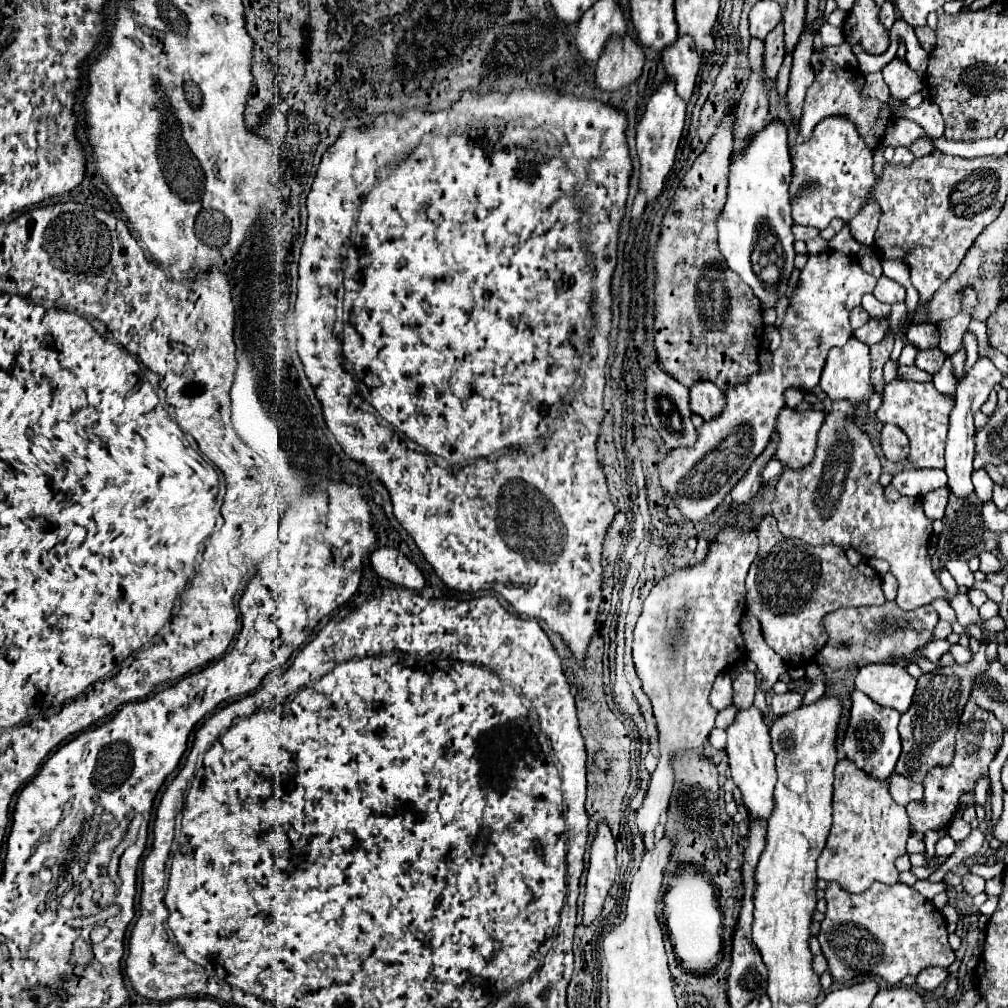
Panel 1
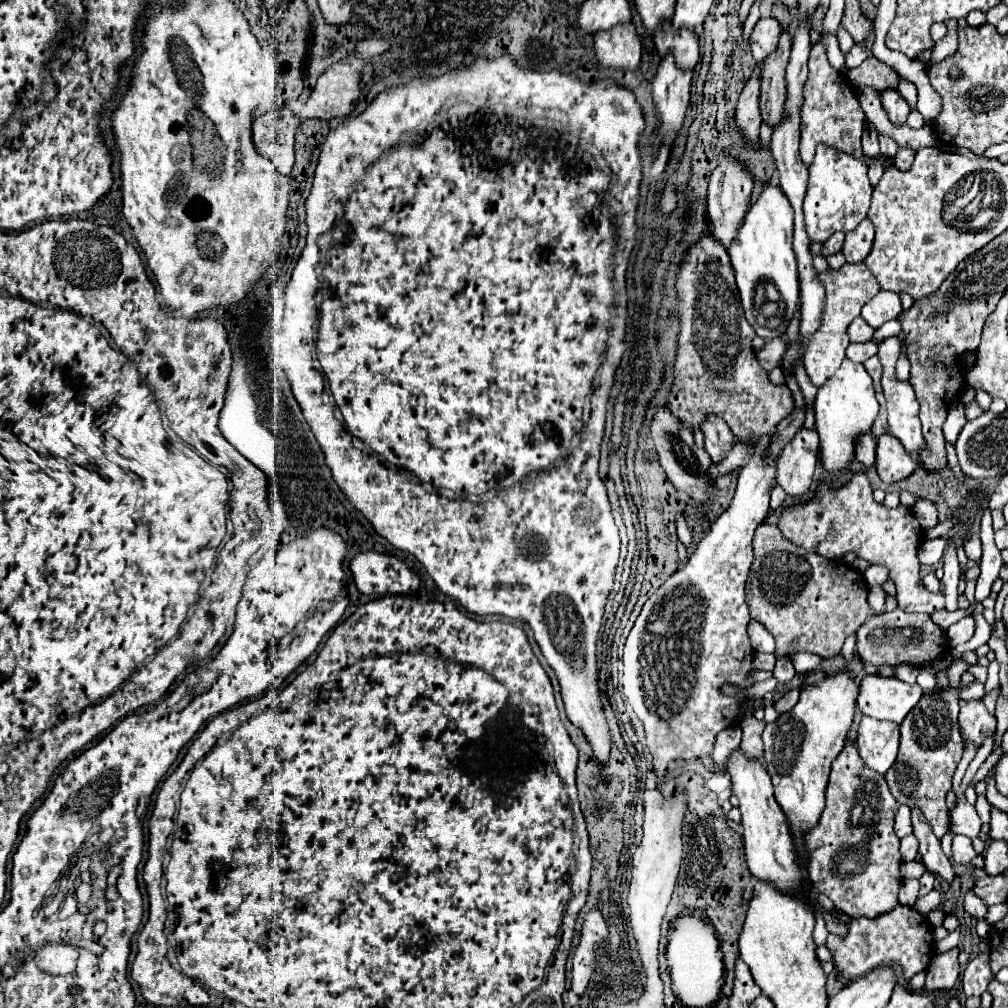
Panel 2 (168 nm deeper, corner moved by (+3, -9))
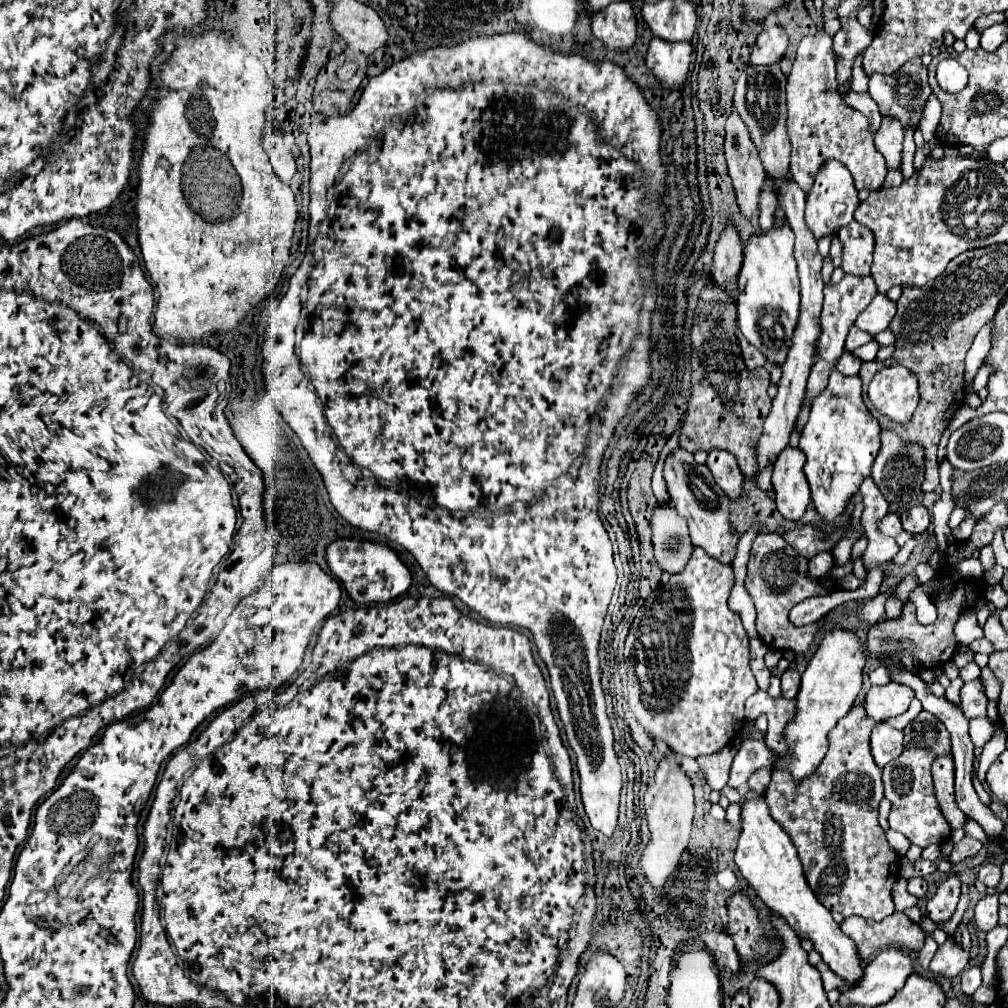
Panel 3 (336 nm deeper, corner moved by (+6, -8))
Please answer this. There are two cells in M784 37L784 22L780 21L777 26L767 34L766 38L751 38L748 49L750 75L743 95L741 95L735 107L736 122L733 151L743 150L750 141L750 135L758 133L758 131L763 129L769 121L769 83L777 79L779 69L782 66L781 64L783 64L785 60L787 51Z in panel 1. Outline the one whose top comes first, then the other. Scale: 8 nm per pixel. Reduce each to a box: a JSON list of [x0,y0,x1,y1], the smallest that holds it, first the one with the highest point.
[[764,21,787,81],[733,38,769,151]]

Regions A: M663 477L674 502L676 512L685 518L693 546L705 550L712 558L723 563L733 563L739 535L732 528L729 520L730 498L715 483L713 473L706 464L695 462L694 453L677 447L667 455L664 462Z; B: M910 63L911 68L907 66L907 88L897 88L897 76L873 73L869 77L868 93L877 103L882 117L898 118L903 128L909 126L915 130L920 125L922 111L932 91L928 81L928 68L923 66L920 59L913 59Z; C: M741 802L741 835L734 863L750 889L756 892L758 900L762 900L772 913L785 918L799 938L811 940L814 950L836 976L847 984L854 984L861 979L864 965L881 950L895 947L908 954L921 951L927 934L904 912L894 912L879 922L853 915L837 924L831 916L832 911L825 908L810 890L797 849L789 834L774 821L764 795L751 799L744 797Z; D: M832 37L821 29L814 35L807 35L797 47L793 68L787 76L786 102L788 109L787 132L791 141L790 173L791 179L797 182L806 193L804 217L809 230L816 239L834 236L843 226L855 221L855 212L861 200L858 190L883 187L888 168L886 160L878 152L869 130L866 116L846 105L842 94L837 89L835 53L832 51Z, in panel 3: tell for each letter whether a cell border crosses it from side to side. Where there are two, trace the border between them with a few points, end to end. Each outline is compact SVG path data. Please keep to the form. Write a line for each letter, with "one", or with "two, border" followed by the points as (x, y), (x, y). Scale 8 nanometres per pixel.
A: one
B: one
C: two, border (840, 925), (840, 929), (855, 944), (857, 955), (864, 964)
D: two, border (858, 189), (845, 166), (835, 158), (828, 158), (816, 171), (807, 193)

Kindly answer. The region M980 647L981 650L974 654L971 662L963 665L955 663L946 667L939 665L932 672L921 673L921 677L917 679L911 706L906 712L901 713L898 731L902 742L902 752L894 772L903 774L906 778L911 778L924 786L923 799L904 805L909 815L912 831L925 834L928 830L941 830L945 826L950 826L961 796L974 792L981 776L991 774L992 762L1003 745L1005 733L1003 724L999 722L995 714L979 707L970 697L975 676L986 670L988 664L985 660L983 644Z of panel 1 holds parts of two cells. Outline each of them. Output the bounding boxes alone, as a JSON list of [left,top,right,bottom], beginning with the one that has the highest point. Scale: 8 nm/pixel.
[[894,644,988,783],[904,697,1004,834]]

